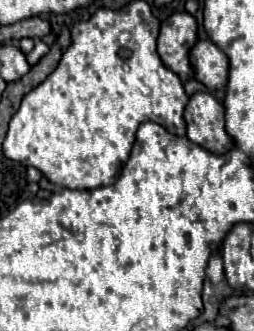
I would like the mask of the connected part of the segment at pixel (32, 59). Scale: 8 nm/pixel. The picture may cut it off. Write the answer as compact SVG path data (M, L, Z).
M36 40L34 50L32 50L32 52L26 56L28 64L30 64L30 66L34 66L34 64L36 64L36 62L38 62L38 60L40 60L40 58L46 54L46 52L48 52L48 46L46 46L42 40Z

